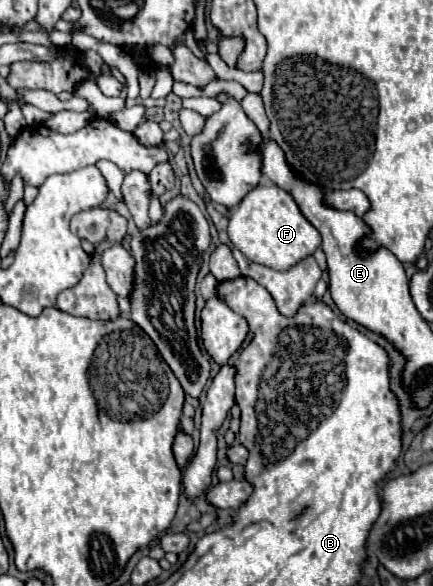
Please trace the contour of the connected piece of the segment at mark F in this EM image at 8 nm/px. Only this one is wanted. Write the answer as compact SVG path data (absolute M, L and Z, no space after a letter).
M259 184L239 202L229 220L229 240L249 260L273 270L289 270L321 244L319 232L305 220L295 200L275 184Z

